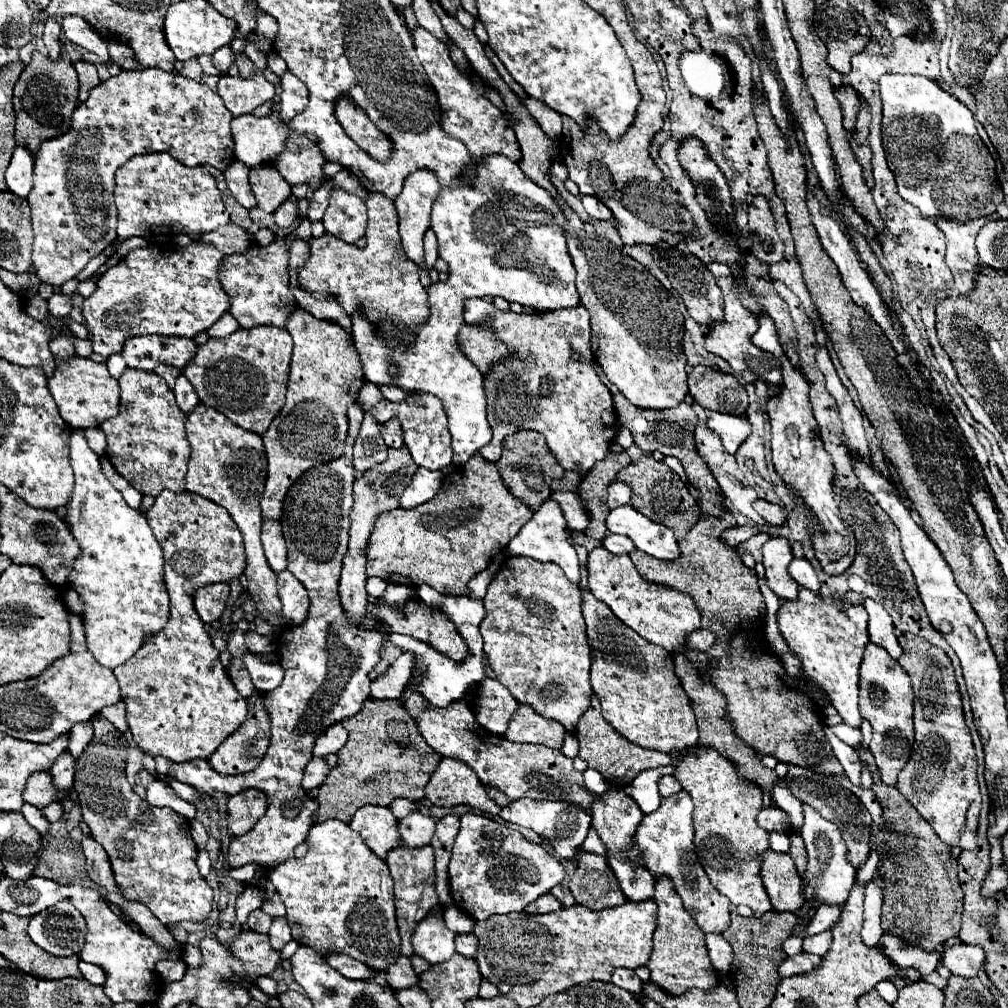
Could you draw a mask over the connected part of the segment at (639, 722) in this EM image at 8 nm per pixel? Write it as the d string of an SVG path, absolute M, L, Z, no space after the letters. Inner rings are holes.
M583 587L583 617L585 617L585 625L587 625L587 641L589 641L589 647L593 653L591 687L593 687L593 693L601 701L603 717L607 719L607 723L611 723L615 731L619 731L629 741L633 741L641 747L655 747L665 753L671 753L673 749L679 749L683 753L685 749L695 747L697 745L695 715L689 705L689 697L685 695L681 681L677 679L677 675L673 671L671 653L659 645L645 641L631 627L627 627L623 621L619 621L603 601L599 601L591 595L591 591L587 587Z

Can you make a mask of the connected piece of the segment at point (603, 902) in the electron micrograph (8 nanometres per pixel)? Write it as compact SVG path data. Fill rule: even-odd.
M593 853L577 855L577 871L569 881L569 891L579 905L589 909L607 909L625 903L611 867L603 857Z

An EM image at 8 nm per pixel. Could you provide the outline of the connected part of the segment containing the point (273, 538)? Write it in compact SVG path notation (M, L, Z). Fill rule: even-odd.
M263 521L263 549L265 557L269 561L269 567L273 573L281 573L287 569L287 547L285 539L281 533L281 523L279 521Z

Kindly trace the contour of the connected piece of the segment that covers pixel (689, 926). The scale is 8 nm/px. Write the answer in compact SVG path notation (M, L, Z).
M659 879L655 887L653 901L657 903L657 927L653 933L653 951L649 957L649 971L657 987L661 987L667 995L683 995L691 989L701 989L701 991L711 991L713 987L719 985L719 973L713 967L707 947L705 947L705 933L693 923L693 917L689 911L685 911L679 895L673 891L673 883L669 879Z

